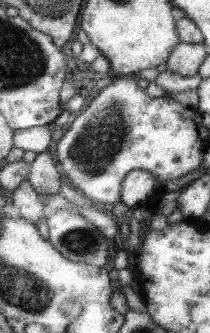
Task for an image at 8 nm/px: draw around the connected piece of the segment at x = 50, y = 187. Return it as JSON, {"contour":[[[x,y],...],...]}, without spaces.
{"contour":[[[41,153],[31,165],[29,181],[33,183],[33,189],[39,195],[47,197],[47,195],[57,195],[59,193],[61,183],[65,181],[65,177],[61,177],[53,155],[51,153]]]}

